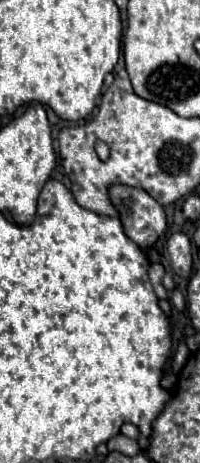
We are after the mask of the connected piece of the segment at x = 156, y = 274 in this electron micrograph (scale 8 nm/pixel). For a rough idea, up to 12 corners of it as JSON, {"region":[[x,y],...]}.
{"region":[[162,264],[150,266],[150,282],[160,298],[166,298],[162,286]]}

